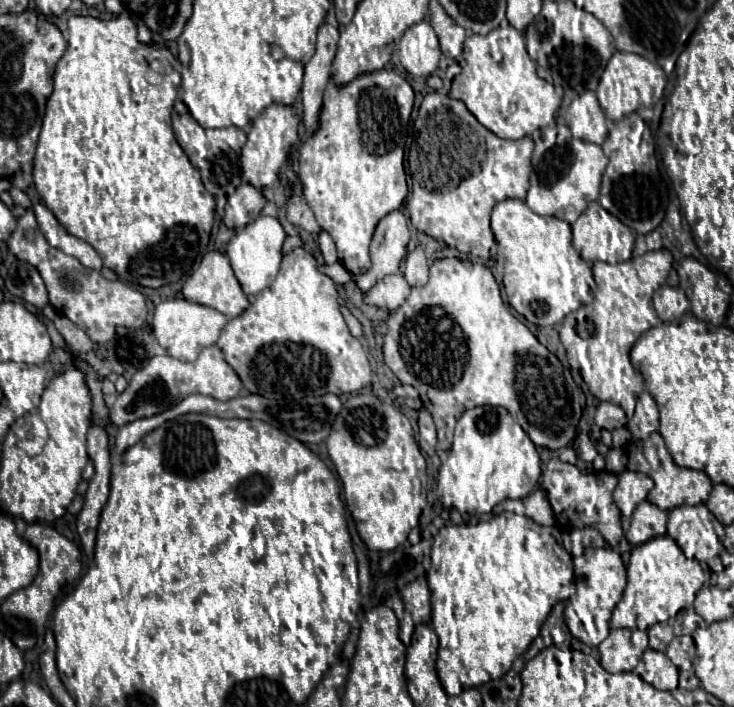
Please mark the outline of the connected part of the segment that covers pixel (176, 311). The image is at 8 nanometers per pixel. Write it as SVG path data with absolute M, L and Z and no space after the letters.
M170 299L156 305L152 329L154 329L156 341L168 351L168 355L180 361L194 361L204 347L214 345L218 341L218 335L226 323L228 323L228 317L212 307L198 305L186 299Z

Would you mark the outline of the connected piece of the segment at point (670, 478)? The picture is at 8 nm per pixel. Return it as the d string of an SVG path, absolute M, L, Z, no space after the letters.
M652 433L646 441L632 441L626 447L628 453L628 469L630 471L640 471L646 473L648 477L654 479L654 489L648 495L648 501L658 505L664 511L670 511L672 507L680 507L680 505L696 505L696 503L704 503L712 491L712 481L704 471L694 471L694 469L686 469L676 465L670 459L670 453L664 445L664 439L660 433Z

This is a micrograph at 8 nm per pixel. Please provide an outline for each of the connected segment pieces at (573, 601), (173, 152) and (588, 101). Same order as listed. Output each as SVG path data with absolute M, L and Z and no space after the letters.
M588 547L584 555L573 560L576 593L566 601L564 607L564 621L570 633L586 643L588 647L598 647L610 633L610 615L616 603L622 599L626 587L626 567L622 557L612 551L610 547L592 549Z
M120 13L114 19L102 21L94 17L74 15L68 19L68 49L58 61L54 69L54 91L48 97L46 113L44 113L42 131L38 139L38 149L33 160L33 180L38 195L46 203L46 207L54 213L58 223L74 237L90 243L104 261L104 267L110 267L118 273L118 277L132 285L142 287L162 287L166 283L178 281L192 271L194 259L198 253L204 253L214 221L214 197L204 189L200 181L200 173L190 165L188 157L180 149L170 123L170 113L177 99L181 85L179 62L170 53L168 47L160 47L156 43L140 43L136 39L136 23L128 17L128 13Z
M584 91L570 103L566 111L566 123L572 135L582 141L602 145L608 135L608 119L600 109L594 91Z

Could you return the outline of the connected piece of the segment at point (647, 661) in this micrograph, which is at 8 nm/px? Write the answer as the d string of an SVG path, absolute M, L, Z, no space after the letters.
M646 649L634 671L656 689L672 691L678 687L678 669L662 651Z

